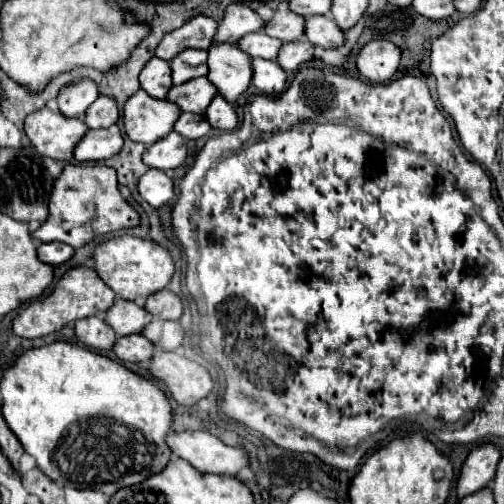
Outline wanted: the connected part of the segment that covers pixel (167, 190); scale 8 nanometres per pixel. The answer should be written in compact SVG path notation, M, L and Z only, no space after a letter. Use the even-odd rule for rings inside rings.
M149 169L139 181L137 181L137 193L143 201L147 201L151 207L159 209L167 205L173 199L173 179L167 177L159 169Z

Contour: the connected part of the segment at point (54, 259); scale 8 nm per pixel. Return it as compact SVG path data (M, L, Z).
M53 241L53 243L37 243L37 257L39 261L47 263L47 265L61 265L65 261L69 261L73 255L73 247Z

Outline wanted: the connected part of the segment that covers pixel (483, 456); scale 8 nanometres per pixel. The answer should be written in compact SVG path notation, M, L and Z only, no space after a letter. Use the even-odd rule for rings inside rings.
M491 443L475 447L467 455L467 459L459 471L459 479L457 479L457 497L459 499L473 495L491 483L491 479L495 477L495 467L499 463L499 455L501 455L501 451Z

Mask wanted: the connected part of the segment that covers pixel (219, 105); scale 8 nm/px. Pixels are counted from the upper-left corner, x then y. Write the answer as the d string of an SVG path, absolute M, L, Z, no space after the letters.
M215 95L211 105L205 111L205 119L209 121L211 127L221 129L221 131L233 131L237 127L237 115L221 95Z

